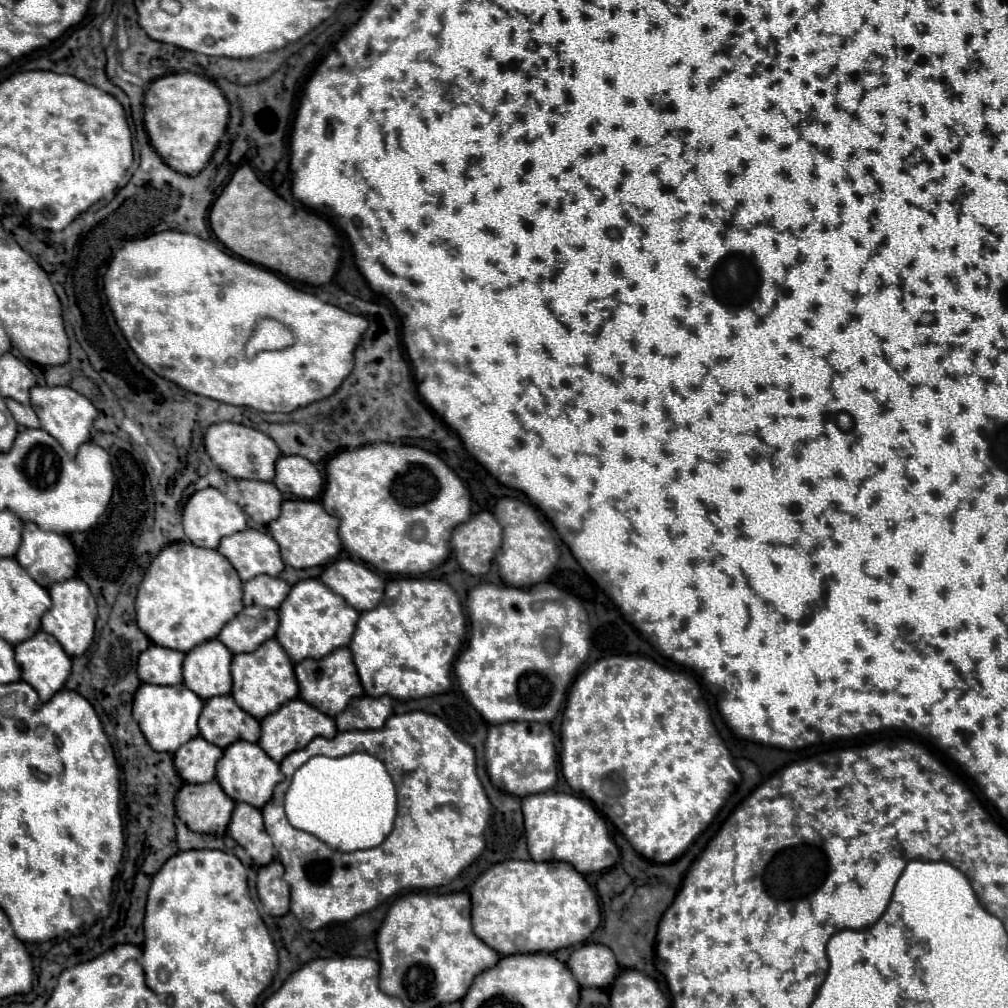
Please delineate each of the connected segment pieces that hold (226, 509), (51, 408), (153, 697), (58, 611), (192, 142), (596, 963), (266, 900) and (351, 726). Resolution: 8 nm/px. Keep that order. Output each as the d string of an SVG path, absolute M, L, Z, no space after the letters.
M205 488L195 492L183 507L184 542L193 542L195 546L203 548L217 548L223 536L231 536L247 528L245 512L231 500L227 500L219 490Z
M33 386L31 388L31 406L37 412L41 420L41 428L49 432L61 446L67 450L67 454L73 458L77 454L77 448L89 440L93 418L97 416L95 406L79 392L75 392L69 386Z
M141 684L135 698L133 698L133 718L137 718L137 724L141 726L141 732L145 734L147 742L157 752L169 752L173 754L177 746L185 744L189 738L195 738L199 734L197 730L197 718L201 714L203 700L191 692L185 684L173 684L173 686L153 686L153 684Z
M69 578L63 582L55 582L49 586L49 596L53 600L53 608L43 616L41 628L47 634L53 634L61 646L65 646L65 652L69 656L81 656L95 634L95 618L97 618L97 606L95 598L89 590L89 586L81 578Z
M193 72L161 76L151 82L145 94L145 128L149 140L161 154L163 162L181 174L197 174L207 166L213 150L225 134L227 122L229 102L221 88L205 76Z
M583 944L575 948L567 966L583 988L609 988L619 972L613 952L603 944Z
M279 860L259 868L257 894L267 914L283 916L289 912L289 884L283 880L283 864Z
M361 696L335 716L335 724L337 730L375 730L385 724L385 718L389 718L391 712L393 700L389 696Z

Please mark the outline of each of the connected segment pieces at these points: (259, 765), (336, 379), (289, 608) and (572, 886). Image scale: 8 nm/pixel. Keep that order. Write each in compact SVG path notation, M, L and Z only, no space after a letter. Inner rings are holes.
M237 740L231 746L223 750L223 758L217 762L217 782L233 798L235 802L249 802L251 806L265 806L269 798L273 796L273 786L281 782L285 776L279 770L279 764L273 762L261 748L259 744L251 744L245 740Z
M167 230L167 232L159 232L159 234L153 234L153 236L141 238L141 240L125 242L125 246L114 253L111 264L107 268L107 274L103 278L103 284L105 284L105 296L107 296L107 302L109 302L109 308L111 308L113 316L115 316L115 320L117 320L123 336L127 338L129 346L133 348L133 352L137 354L137 358L145 366L149 366L161 378L171 380L177 386L181 386L181 388L185 388L185 390L189 390L193 394L207 396L207 398L227 402L227 404L233 404L233 406L249 406L249 408L255 408L259 412L293 412L295 408L307 406L311 402L317 402L317 400L327 398L329 394L333 394L333 390L337 390L337 386L353 370L353 350L357 346L361 334L367 330L367 320L363 316L355 316L355 314L349 314L349 312L345 312L345 310L341 310L337 306L321 302L317 296L293 288L289 282L281 280L273 272L269 272L265 268L259 268L259 266L253 266L253 264L247 264L245 260L239 260L235 256L229 256L227 252L223 252L217 246L201 240L195 234L185 234L185 232L177 232L177 230ZM263 318L275 318L275 320L283 322L287 328L291 328L291 332L295 336L295 344L289 346L289 348L277 350L273 354L259 352L255 358L249 360L245 356L245 342L249 340L255 324L259 320L263 320Z
M319 578L299 580L291 586L287 598L279 606L279 628L277 642L285 648L293 662L301 662L305 658L323 658L335 648L347 646L351 642L359 612L347 602L329 590Z
M509 860L485 870L469 888L473 932L501 956L555 952L587 940L601 922L591 886L567 862Z

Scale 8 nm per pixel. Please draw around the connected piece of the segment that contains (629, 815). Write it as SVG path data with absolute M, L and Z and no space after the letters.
M615 655L597 660L595 664L591 664L571 686L569 692L569 700L563 712L563 728L561 728L561 769L562 774L567 780L567 784L579 792L581 786L581 796L585 796L587 800L591 800L617 829L631 842L631 846L645 856L651 862L657 864L667 864L677 860L681 854L684 854L689 847L704 833L709 826L716 822L719 830L725 822L726 815L722 815L722 808L726 802L741 801L741 796L736 796L737 785L741 782L741 773L734 763L731 752L727 750L725 742L721 740L719 732L715 730L711 718L709 718L709 708L703 700L701 694L701 686L697 680L685 676L683 672L673 672L663 666L659 666L657 662L653 662L651 658L645 658L640 655Z

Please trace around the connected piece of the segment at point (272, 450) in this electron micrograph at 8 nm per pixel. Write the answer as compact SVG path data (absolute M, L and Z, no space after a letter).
M235 422L211 424L205 432L205 450L209 458L225 474L233 478L251 478L251 480L265 480L265 482L273 480L273 466L275 460L281 456L277 444L267 434Z

